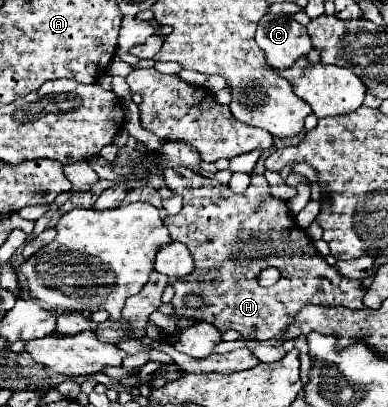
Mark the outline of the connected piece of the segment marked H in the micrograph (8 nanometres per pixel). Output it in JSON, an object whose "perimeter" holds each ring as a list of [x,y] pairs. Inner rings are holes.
{"perimeter":[[[188,168],[165,169],[165,182],[173,193],[182,195],[184,207],[178,215],[166,217],[164,225],[174,241],[186,243],[194,259],[194,271],[192,275],[184,277],[184,281],[172,281],[172,277],[164,277],[156,271],[152,273],[148,285],[144,285],[138,295],[130,297],[124,305],[126,309],[122,311],[122,317],[130,323],[132,337],[140,339],[140,333],[144,333],[144,319],[148,319],[162,305],[160,297],[168,285],[172,285],[176,291],[172,299],[176,315],[206,321],[220,331],[234,329],[242,333],[244,339],[254,341],[266,341],[280,335],[304,305],[364,309],[362,297],[366,287],[362,281],[348,279],[340,275],[336,267],[330,267],[326,259],[318,255],[306,233],[304,253],[284,253],[284,249],[288,249],[286,241],[290,239],[290,231],[294,227],[290,207],[286,201],[276,199],[270,193],[264,175],[253,173],[250,177],[250,184],[244,193],[232,193],[228,185],[220,184],[215,179],[202,178]],[[246,253],[250,253],[254,259],[240,257]],[[266,267],[276,267],[282,273],[280,281],[272,287],[262,287],[258,283],[258,275]],[[188,295],[202,297],[204,305],[198,307],[198,311],[182,305],[182,297]]]}

